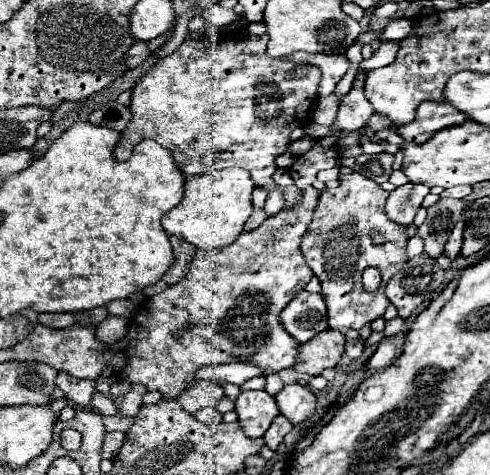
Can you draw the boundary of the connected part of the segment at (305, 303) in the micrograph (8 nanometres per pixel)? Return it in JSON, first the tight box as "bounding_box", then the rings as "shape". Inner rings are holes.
{"bounding_box":[279,290,327,344],"shape":[[[301,290],[279,316],[285,330],[297,338],[299,344],[311,340],[315,334],[323,332],[327,326],[327,304],[323,294],[311,294]]]}

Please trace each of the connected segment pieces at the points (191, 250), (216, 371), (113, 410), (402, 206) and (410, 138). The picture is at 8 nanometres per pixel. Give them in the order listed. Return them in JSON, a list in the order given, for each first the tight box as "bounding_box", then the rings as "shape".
[{"bounding_box":[163,236,195,284],"shape":[[[169,236],[169,240],[171,240],[171,246],[173,246],[175,262],[173,262],[173,266],[163,274],[163,280],[165,280],[167,284],[175,284],[175,282],[179,282],[179,278],[183,278],[189,262],[191,262],[191,258],[193,258],[193,254],[195,254],[195,246],[189,244],[189,242],[183,240],[183,238],[177,238],[177,236]]]},{"bounding_box":[197,362,261,386],"shape":[[[233,362],[233,364],[219,364],[219,366],[203,366],[197,372],[197,378],[207,378],[207,380],[223,380],[241,386],[245,380],[261,376],[261,370],[253,364],[245,362]]]},{"bounding_box":[93,394,117,416],"shape":[[[95,394],[93,406],[95,406],[103,416],[113,416],[113,414],[117,414],[117,406],[111,402],[111,398],[107,398],[107,396],[103,396],[103,394]]]},{"bounding_box":[385,182,429,226],"shape":[[[411,182],[405,186],[399,186],[389,194],[385,212],[393,222],[409,226],[427,194],[429,194],[427,186],[419,186],[419,184],[411,184]]]},{"bounding_box":[399,102,467,144],"shape":[[[423,102],[417,108],[417,116],[413,122],[399,128],[399,136],[405,142],[423,144],[427,142],[437,130],[443,130],[451,124],[463,124],[467,116],[459,112],[449,102]]]}]

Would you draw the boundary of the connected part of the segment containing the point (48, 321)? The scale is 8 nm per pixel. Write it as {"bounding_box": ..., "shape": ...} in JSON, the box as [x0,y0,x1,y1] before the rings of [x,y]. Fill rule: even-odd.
{"bounding_box":[39,312,75,328],"shape":[[[71,312],[65,314],[39,314],[39,324],[45,324],[49,328],[67,328],[75,324],[75,316]]]}

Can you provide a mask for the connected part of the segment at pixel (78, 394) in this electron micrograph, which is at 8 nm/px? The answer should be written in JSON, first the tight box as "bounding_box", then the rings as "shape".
{"bounding_box":[57,374,97,408],"shape":[[[57,374],[57,388],[61,388],[65,392],[65,398],[79,406],[79,408],[91,408],[91,398],[97,392],[97,382],[95,380],[79,380],[75,376]]]}

